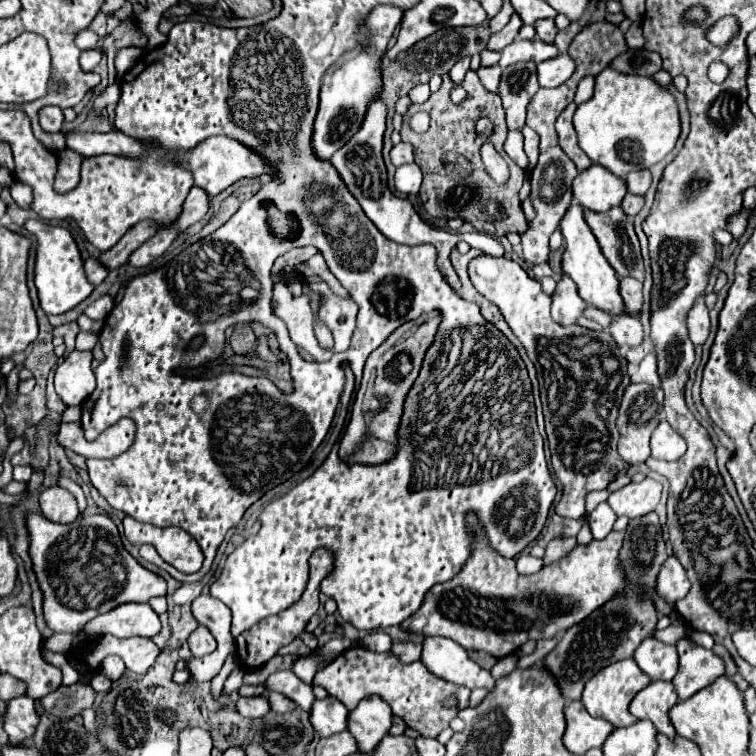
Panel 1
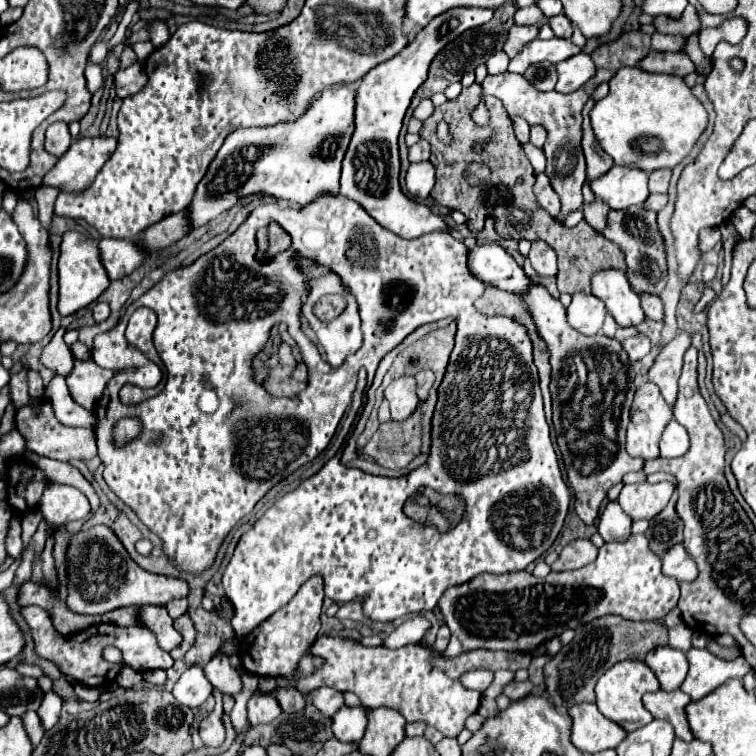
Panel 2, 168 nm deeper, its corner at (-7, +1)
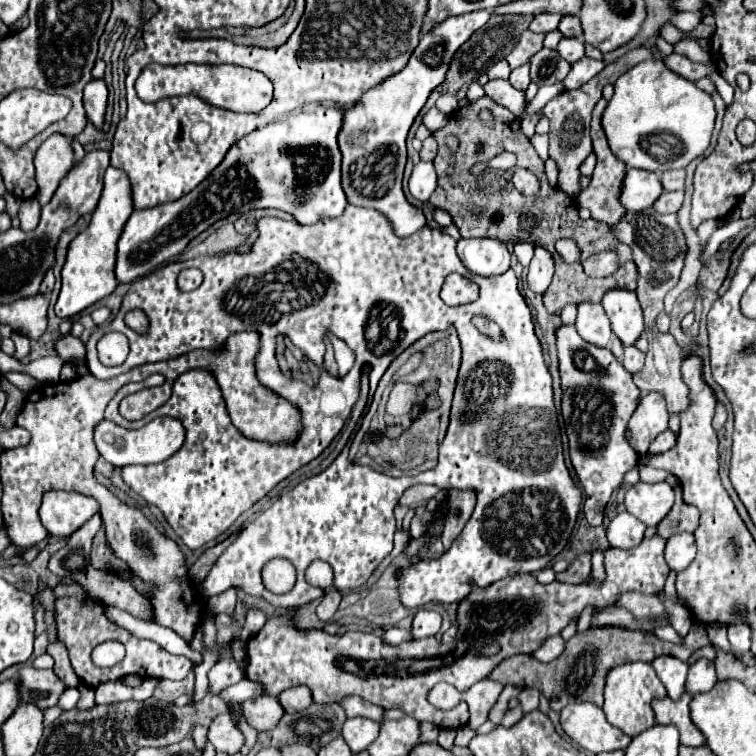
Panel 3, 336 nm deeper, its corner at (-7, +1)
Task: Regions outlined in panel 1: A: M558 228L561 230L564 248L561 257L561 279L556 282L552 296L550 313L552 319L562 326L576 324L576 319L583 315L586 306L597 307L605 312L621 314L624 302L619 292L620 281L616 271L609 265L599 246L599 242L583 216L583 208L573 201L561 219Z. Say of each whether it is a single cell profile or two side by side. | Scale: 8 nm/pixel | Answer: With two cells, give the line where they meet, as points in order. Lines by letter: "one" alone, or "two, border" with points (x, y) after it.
A: two, border (563, 274), (566, 274), (573, 281), (578, 295), (586, 305)

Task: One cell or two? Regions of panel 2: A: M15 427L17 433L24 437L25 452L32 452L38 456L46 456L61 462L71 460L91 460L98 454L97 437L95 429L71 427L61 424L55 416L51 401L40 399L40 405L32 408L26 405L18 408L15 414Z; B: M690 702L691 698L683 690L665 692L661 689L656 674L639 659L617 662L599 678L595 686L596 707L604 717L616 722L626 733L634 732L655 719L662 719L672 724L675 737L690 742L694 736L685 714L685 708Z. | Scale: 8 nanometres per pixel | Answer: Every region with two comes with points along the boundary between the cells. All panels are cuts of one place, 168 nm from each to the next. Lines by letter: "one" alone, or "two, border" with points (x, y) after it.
A: one
B: two, border (661, 689), (647, 692), (642, 697), (643, 706), (655, 718)

